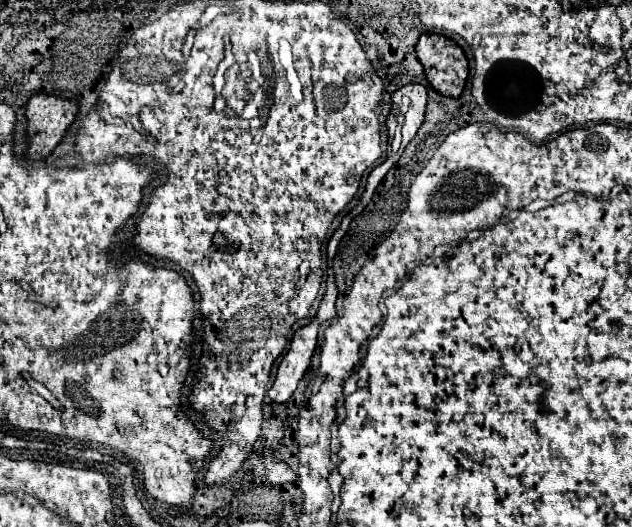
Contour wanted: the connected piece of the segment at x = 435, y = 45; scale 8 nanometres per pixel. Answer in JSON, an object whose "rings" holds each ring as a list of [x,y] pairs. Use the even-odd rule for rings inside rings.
{"rings":[[[423,34],[415,46],[415,54],[435,92],[451,98],[461,96],[469,68],[463,50],[453,40],[441,34]]]}

